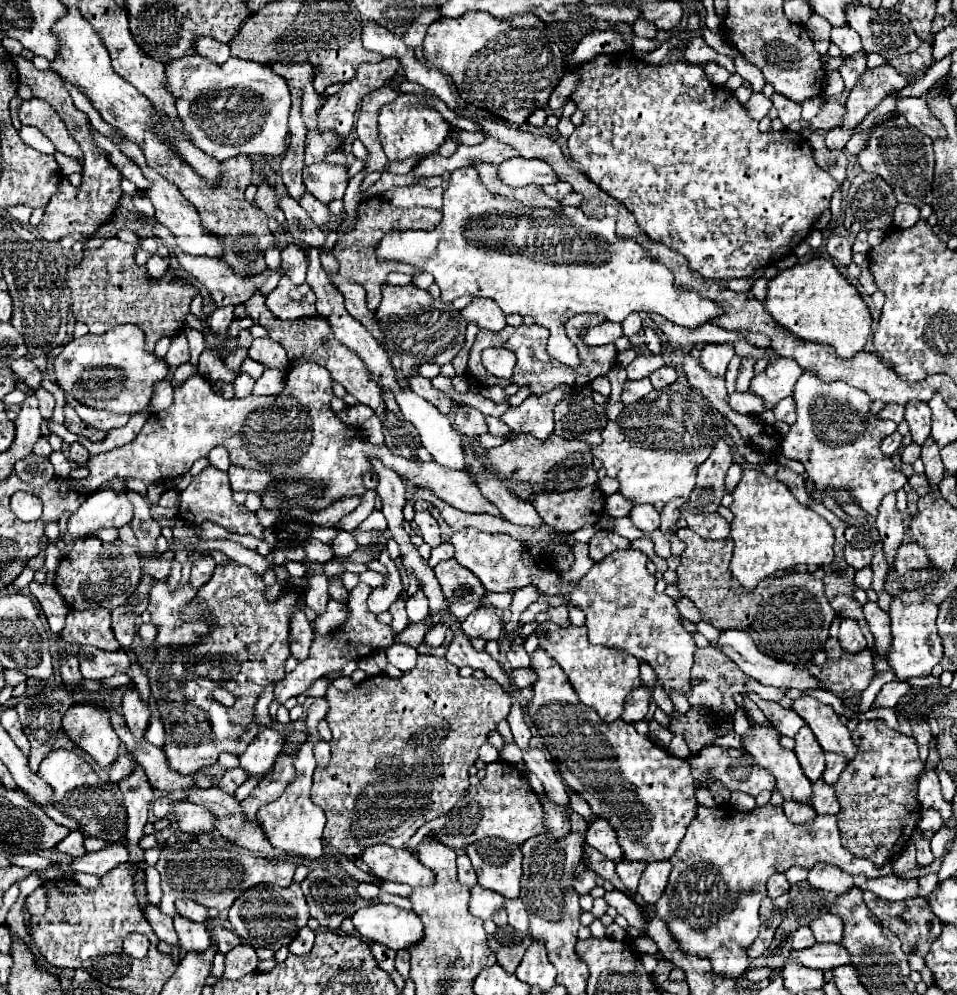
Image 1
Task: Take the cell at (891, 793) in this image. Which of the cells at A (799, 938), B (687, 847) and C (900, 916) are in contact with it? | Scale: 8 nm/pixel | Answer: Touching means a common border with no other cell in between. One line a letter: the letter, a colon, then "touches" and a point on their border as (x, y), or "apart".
A: apart
B: touches (851, 852)
C: apart

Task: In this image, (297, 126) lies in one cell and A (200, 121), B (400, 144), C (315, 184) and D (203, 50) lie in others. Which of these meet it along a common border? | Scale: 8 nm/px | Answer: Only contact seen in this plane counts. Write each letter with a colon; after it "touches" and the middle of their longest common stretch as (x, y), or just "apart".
A: touches (288, 123)
B: apart
C: touches (302, 178)
D: apart

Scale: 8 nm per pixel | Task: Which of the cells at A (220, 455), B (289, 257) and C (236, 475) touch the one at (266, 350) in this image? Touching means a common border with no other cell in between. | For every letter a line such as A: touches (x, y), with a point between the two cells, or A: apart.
A: apart
B: apart
C: apart

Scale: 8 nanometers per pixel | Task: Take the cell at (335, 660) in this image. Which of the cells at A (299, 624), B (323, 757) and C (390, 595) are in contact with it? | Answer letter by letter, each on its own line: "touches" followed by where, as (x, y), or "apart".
A: touches (308, 651)
B: apart
C: touches (367, 606)

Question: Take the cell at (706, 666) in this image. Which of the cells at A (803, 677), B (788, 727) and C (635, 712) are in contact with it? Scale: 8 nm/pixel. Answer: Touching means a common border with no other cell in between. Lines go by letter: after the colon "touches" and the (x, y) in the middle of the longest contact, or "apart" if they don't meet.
A: touches (745, 673)
B: touches (762, 697)
C: apart

